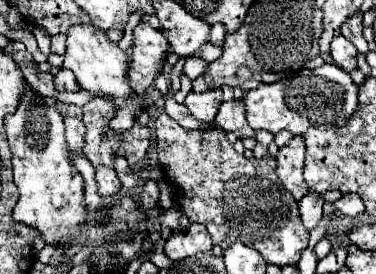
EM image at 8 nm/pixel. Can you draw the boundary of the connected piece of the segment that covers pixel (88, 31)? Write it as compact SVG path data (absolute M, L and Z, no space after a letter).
M76 24L72 26L72 30L66 32L68 40L66 40L66 54L64 54L64 68L72 70L76 74L76 80L80 84L82 90L88 90L88 92L104 92L112 98L114 104L118 104L118 114L116 118L110 120L110 126L112 130L116 132L124 132L132 126L132 122L136 120L136 116L142 112L132 100L130 100L130 94L132 94L132 88L126 80L126 72L128 72L128 56L126 52L122 52L118 48L116 42L112 42L104 30L92 26L92 24Z

